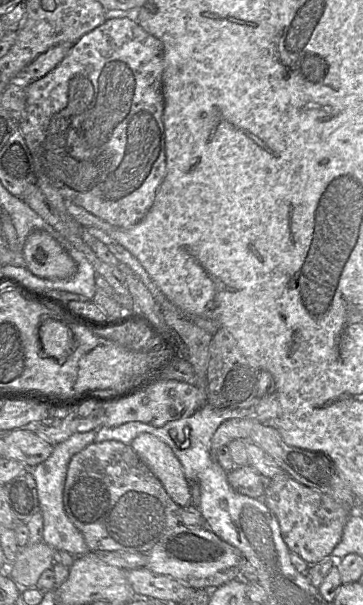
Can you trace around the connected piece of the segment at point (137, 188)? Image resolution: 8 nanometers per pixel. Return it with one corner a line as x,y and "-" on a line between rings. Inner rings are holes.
107,19
83,35
52,71
25,89
26,108
18,128
32,155
36,177
48,181
65,200
114,226
127,228
141,221
166,174
163,72
162,42
135,21

